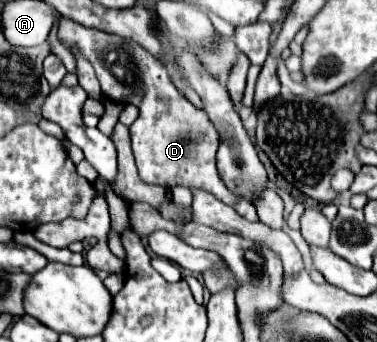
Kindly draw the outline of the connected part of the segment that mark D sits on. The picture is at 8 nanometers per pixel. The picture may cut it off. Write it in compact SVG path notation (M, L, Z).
M60 19L60 41L76 45L86 59L94 65L104 97L114 101L126 101L140 109L138 119L130 125L130 141L136 157L138 175L144 183L154 185L186 185L210 191L226 205L232 205L244 219L258 221L256 209L240 195L228 191L216 171L216 151L220 145L218 133L202 109L196 109L170 81L166 67L144 47L132 43L132 39L120 39L104 31L92 31L72 19Z

